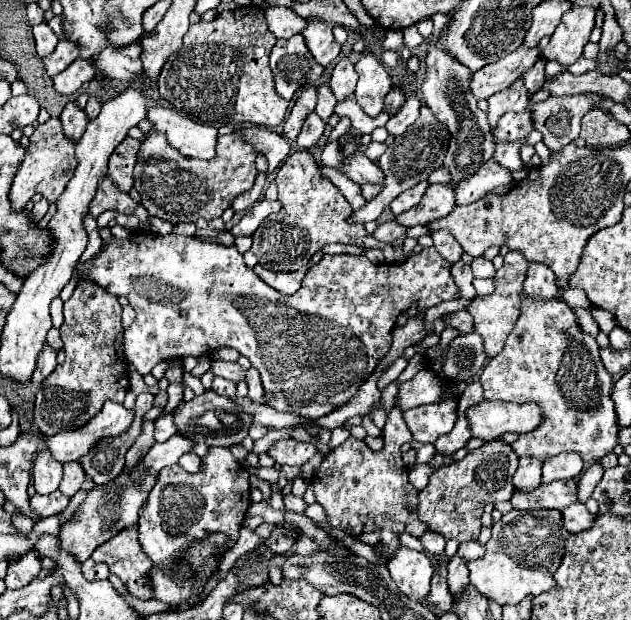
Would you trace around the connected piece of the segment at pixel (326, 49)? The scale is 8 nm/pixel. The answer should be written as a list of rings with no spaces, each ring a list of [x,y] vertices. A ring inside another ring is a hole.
[[[308,20],[308,26],[302,32],[302,36],[306,38],[306,44],[314,60],[318,60],[322,66],[330,66],[340,56],[342,46],[334,40],[332,26],[328,22]]]

